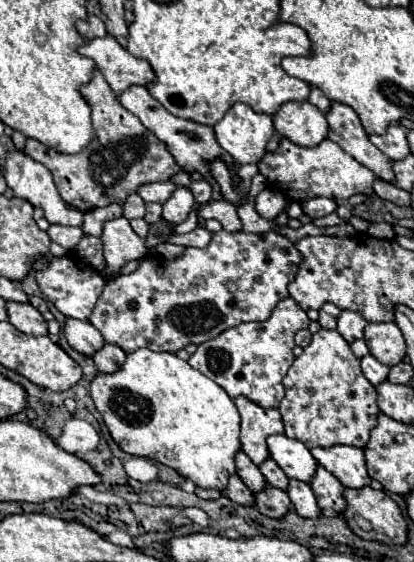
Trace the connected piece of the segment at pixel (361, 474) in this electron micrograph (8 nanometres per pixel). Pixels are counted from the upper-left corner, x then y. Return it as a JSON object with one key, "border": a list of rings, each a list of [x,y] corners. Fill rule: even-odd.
{"border":[[[333,445],[333,447],[315,447],[311,449],[315,461],[333,473],[343,487],[361,489],[371,483],[365,467],[363,449],[351,445]]]}

